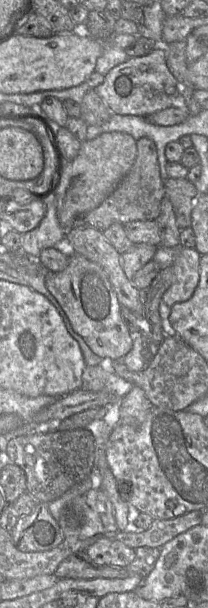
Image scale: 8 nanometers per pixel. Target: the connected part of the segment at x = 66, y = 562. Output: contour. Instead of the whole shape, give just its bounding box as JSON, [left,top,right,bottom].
[55,551,129,579]

